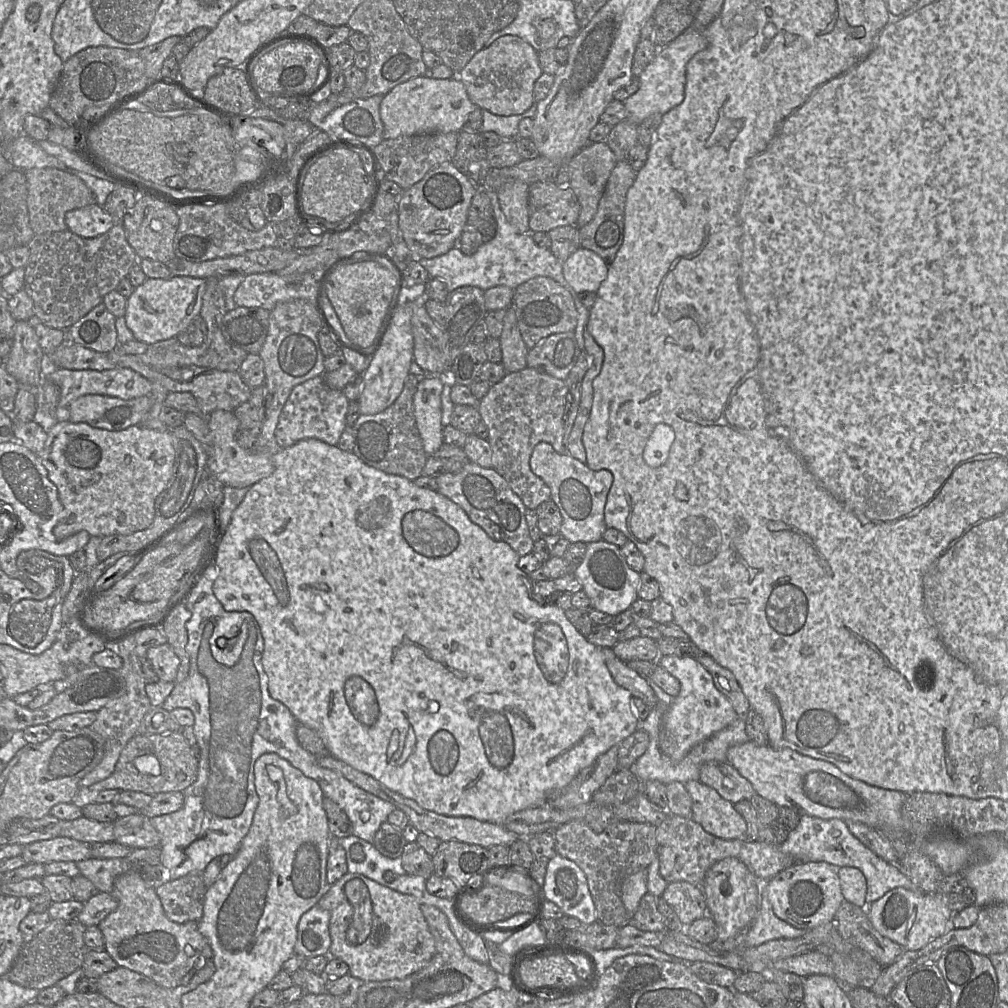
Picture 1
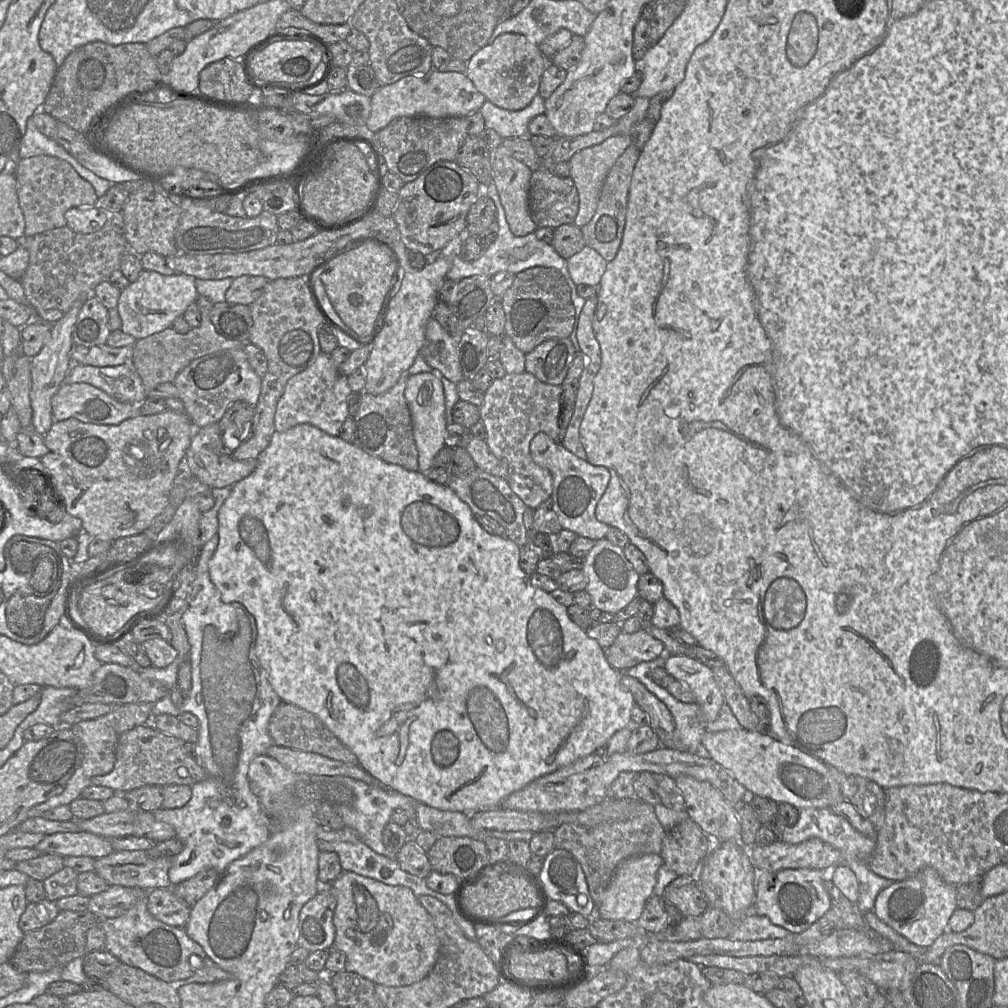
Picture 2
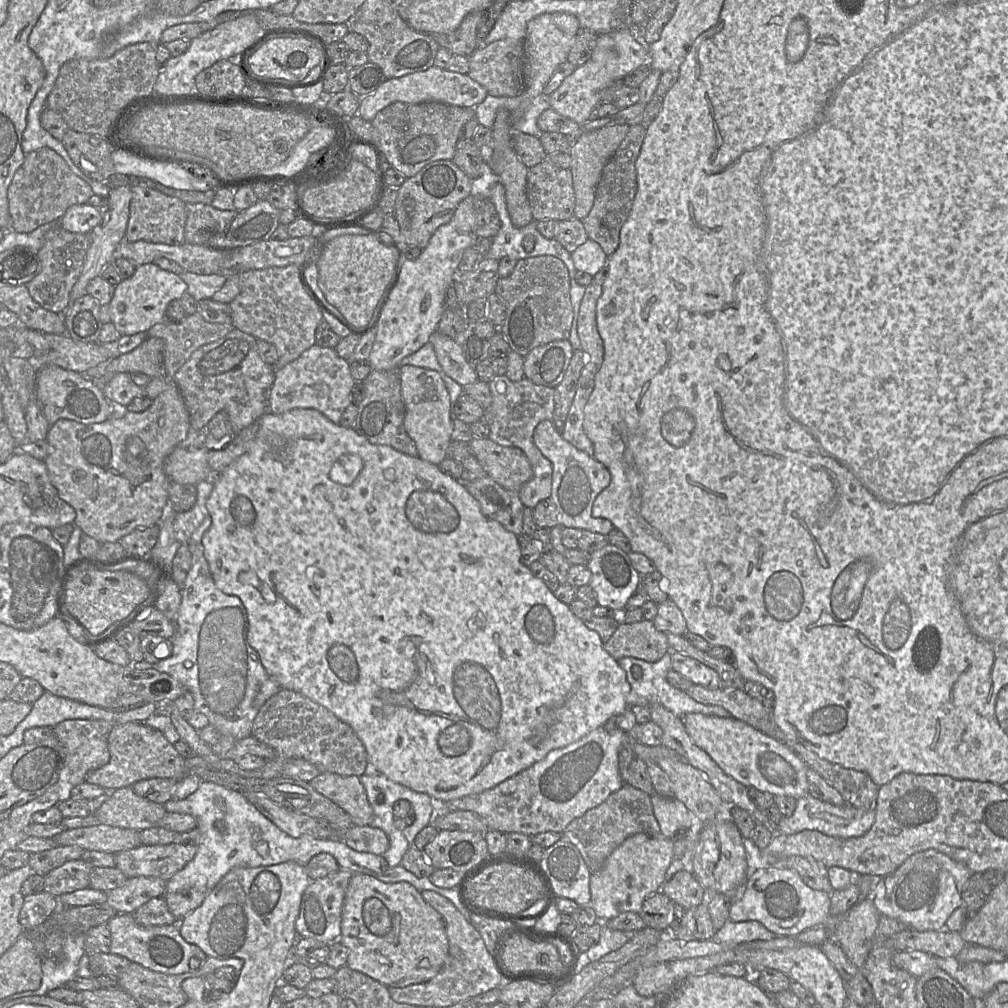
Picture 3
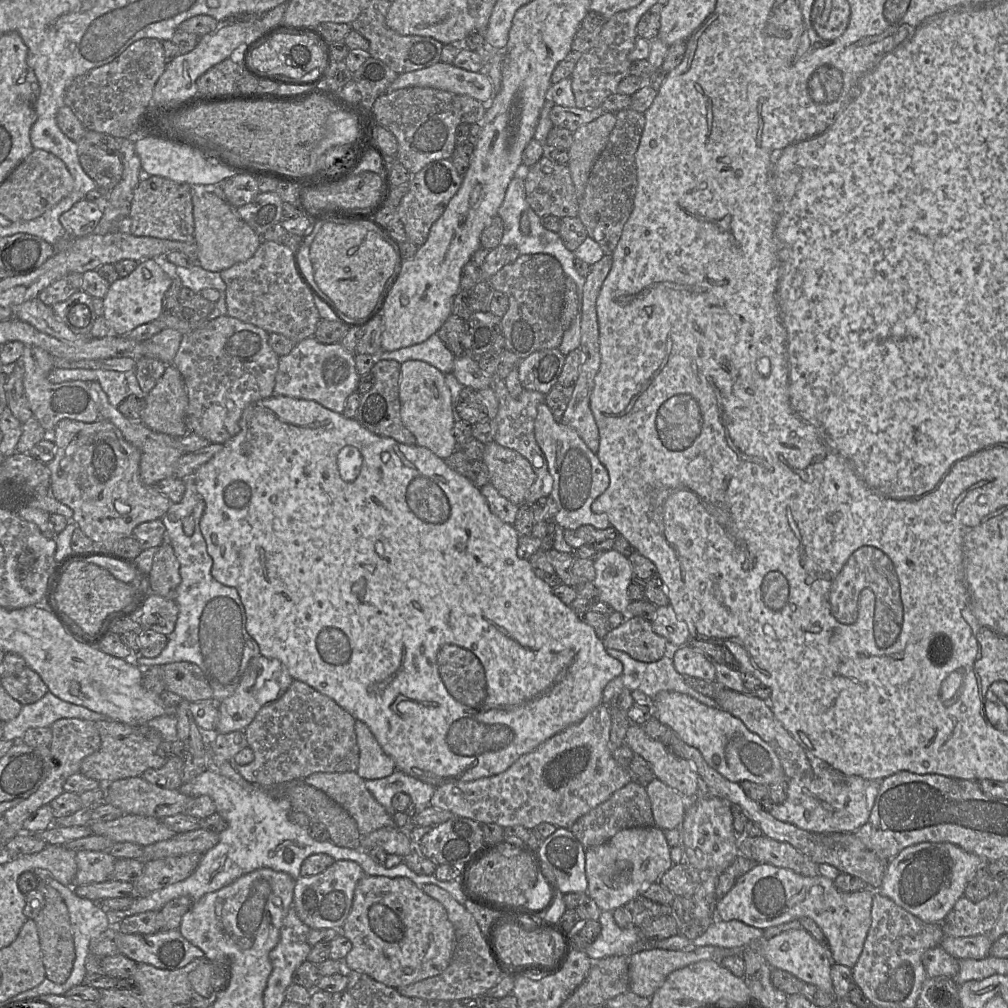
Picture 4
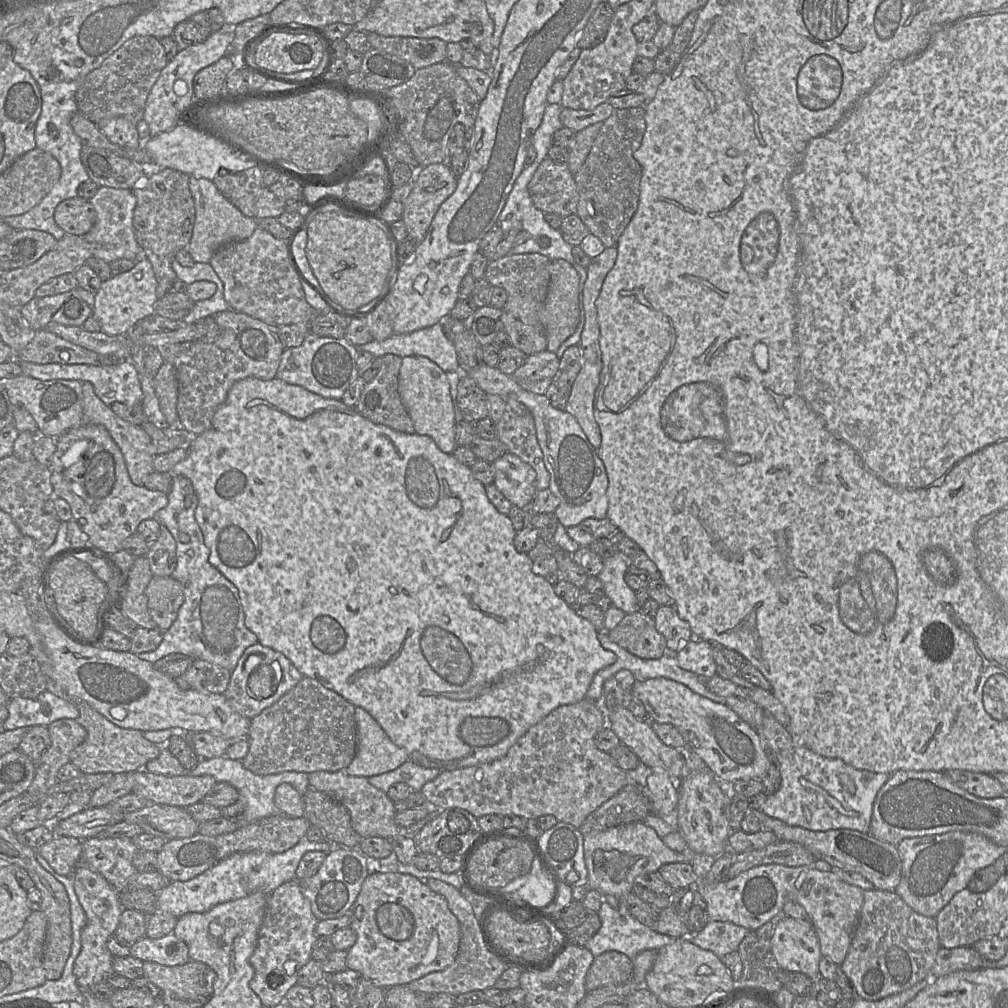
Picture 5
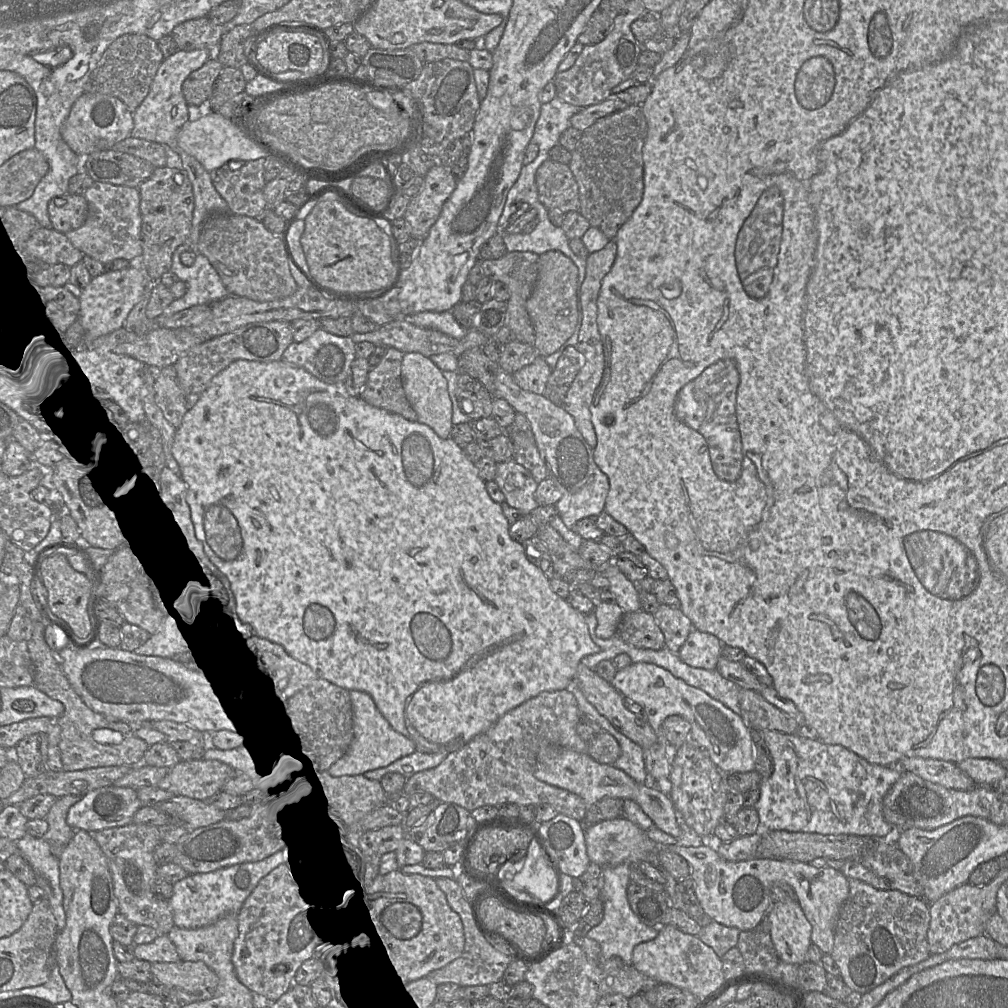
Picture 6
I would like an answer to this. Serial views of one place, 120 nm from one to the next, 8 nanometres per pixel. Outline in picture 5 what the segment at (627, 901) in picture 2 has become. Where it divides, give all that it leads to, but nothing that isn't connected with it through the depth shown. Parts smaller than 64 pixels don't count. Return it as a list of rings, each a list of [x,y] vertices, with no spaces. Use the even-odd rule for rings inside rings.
[[[632,822],[632,823],[622,824],[622,825],[618,825],[609,829],[603,830],[603,831],[591,832],[583,836],[584,836],[584,844],[583,844],[584,862],[588,871],[588,882],[591,885],[592,889],[598,891],[603,896],[615,896],[617,898],[626,897],[626,895],[632,891],[632,887],[636,878],[645,874],[657,872],[660,870],[660,868],[663,865],[668,864],[668,863],[685,862],[685,863],[690,864],[690,860],[692,860],[694,855],[701,855],[701,854],[695,854],[691,852],[688,848],[684,850],[683,852],[676,852],[676,851],[671,850],[663,843],[662,839],[657,835],[655,830],[647,826],[646,824],[644,824],[644,822]]]

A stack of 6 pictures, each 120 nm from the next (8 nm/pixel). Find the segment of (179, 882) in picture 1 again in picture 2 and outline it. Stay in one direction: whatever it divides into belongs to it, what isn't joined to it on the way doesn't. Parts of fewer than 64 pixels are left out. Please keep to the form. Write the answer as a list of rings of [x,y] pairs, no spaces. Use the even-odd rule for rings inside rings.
[[[171,885],[168,888],[150,890],[147,894],[147,909],[155,919],[167,925],[185,929],[192,906],[177,897]]]

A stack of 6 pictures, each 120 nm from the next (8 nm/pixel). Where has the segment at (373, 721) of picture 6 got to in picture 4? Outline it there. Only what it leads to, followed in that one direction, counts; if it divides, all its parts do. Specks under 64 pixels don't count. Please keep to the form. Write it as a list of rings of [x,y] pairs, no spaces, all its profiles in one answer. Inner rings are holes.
[[[355,720],[354,726],[360,752],[356,773],[365,781],[385,778],[394,773],[395,762],[382,750],[368,726],[359,720]]]

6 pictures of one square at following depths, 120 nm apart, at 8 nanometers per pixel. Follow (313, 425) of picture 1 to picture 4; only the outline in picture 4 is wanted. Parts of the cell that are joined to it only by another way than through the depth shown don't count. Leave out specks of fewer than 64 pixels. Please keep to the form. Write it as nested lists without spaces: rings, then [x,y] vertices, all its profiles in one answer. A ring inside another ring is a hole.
[[[313,336],[296,343],[289,354],[280,357],[274,395],[313,400],[341,414],[347,398],[357,390],[359,378],[355,356],[340,342],[323,344]]]

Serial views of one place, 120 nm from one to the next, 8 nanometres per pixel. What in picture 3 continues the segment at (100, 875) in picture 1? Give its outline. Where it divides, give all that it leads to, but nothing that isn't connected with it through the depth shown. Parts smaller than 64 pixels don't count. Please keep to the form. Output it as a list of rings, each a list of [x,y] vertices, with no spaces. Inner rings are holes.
[[[194,844],[140,845],[115,854],[115,867],[128,878],[160,878],[166,882],[196,855]]]

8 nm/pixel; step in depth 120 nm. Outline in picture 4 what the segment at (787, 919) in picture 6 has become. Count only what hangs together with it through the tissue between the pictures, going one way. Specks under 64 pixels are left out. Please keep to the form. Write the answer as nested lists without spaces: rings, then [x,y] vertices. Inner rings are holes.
[[[803,927],[782,932],[767,940],[764,957],[773,969],[787,971],[804,983],[813,984],[827,993],[834,993],[830,951],[825,943],[820,943]]]

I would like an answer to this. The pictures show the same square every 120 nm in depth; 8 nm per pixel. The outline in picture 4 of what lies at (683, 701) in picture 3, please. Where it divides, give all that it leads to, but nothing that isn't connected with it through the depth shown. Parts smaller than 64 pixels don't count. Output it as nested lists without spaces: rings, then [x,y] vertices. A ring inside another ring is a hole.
[[[607,648],[607,653],[613,658],[619,660],[623,665],[623,672],[620,676],[611,680],[603,691],[602,704],[610,706],[610,702],[613,698],[617,697],[622,689],[628,689],[630,691],[639,690],[646,696],[646,701],[650,703],[652,699],[662,691],[671,691],[686,694],[696,699],[697,701],[712,707],[716,707],[717,704],[714,699],[697,692],[691,688],[686,682],[683,675],[681,675],[674,667],[673,664],[673,650],[667,650],[664,656],[656,662],[642,662],[633,659],[627,653],[620,650]]]

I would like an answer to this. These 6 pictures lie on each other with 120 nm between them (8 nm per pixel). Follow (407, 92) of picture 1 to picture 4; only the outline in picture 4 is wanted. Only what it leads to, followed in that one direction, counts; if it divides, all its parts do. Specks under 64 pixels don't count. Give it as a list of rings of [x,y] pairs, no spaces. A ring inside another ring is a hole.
[[[443,62],[424,69],[399,74],[386,92],[408,87],[434,88],[466,95],[482,104],[492,101],[492,85],[485,74],[467,71]]]

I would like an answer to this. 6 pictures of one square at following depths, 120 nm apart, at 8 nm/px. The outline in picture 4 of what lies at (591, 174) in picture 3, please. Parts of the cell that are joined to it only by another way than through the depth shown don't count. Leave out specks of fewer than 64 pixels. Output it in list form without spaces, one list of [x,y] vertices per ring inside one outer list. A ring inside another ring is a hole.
[[[605,112],[573,133],[568,167],[578,200],[583,196],[593,164],[605,148],[615,124],[616,114]]]

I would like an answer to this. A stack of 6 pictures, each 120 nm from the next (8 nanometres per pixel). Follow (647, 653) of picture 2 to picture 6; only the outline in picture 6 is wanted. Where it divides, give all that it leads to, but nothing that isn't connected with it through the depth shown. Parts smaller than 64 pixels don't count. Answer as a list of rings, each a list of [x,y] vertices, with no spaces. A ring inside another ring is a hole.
[[[643,610],[625,613],[617,626],[616,635],[640,649],[659,650],[665,647],[663,632],[654,615]]]

